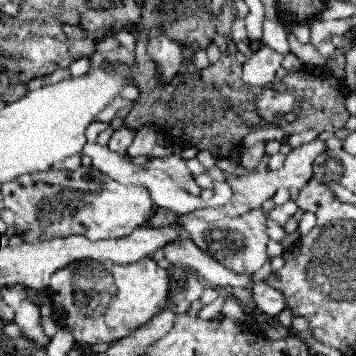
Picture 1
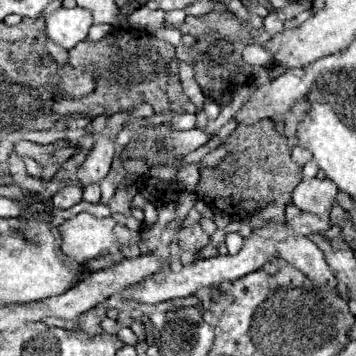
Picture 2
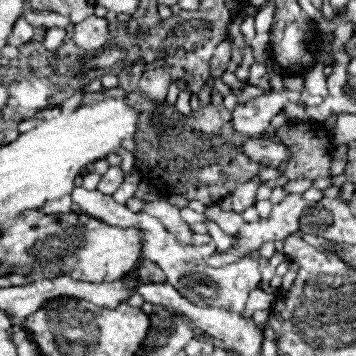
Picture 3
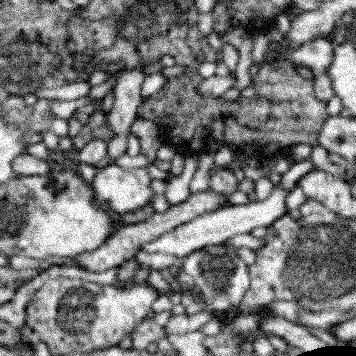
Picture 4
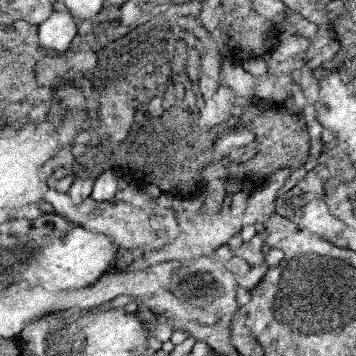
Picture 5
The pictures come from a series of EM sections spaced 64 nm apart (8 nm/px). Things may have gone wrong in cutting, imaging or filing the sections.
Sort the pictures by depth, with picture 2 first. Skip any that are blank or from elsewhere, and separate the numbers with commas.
2, 4, 5, 1, 3

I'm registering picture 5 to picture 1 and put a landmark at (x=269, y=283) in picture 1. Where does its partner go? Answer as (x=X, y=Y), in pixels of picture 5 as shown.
(x=238, y=321)

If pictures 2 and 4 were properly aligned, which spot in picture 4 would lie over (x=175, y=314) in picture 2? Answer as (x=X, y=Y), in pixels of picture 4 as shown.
(x=209, y=262)

